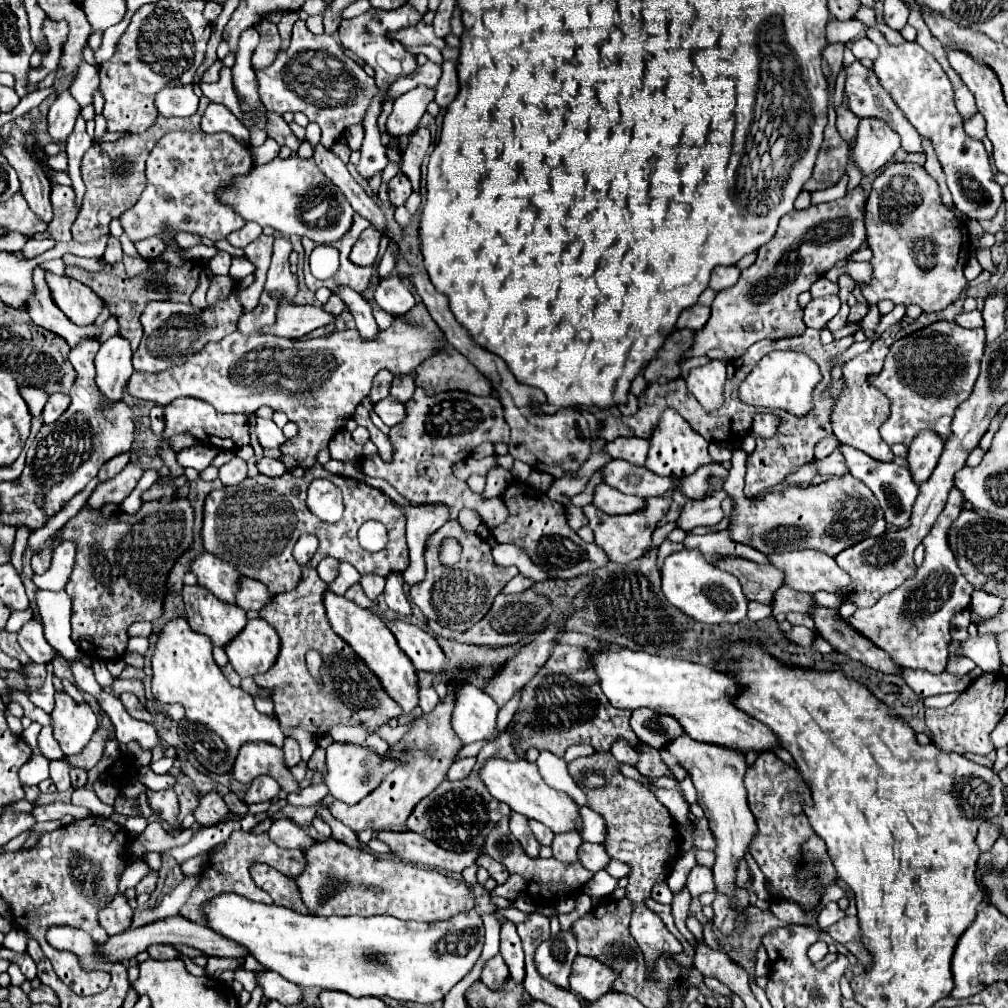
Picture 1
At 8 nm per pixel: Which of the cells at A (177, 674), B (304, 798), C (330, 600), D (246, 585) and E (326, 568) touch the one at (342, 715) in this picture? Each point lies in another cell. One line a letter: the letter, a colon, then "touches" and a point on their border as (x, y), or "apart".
A: touches (279, 725)
B: apart
C: touches (358, 655)
D: touches (266, 603)
E: touches (320, 577)

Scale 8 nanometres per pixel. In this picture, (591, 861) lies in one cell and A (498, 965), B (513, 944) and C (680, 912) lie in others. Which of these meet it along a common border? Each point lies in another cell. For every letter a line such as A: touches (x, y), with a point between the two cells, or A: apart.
A: apart
B: apart
C: apart

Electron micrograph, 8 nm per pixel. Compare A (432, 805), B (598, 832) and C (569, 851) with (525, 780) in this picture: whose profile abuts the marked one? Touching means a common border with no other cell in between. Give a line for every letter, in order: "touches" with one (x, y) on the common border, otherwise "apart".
A: touches (485, 784)
B: touches (581, 819)
C: touches (567, 831)

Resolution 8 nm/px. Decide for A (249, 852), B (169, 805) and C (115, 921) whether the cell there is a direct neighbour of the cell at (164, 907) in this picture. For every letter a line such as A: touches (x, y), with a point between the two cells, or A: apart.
A: touches (190, 893)
B: apart
C: touches (132, 918)

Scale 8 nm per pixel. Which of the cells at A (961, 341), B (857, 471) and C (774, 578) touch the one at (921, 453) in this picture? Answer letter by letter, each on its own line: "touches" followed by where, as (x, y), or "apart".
A: touches (927, 430)
B: touches (912, 477)
C: apart

